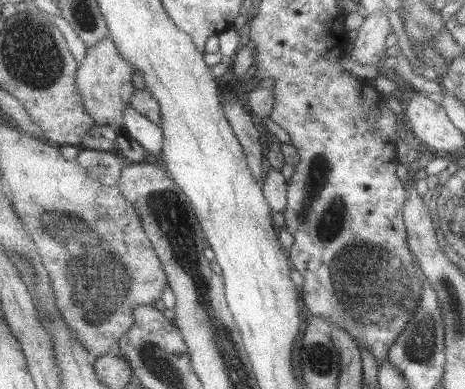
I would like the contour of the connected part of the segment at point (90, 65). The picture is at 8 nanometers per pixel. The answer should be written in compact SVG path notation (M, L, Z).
M112 36L87 49L87 55L78 71L77 86L82 94L86 111L94 118L95 125L108 125L117 134L126 132L125 111L131 105L134 90L134 66L120 54Z

